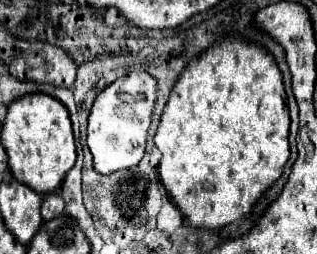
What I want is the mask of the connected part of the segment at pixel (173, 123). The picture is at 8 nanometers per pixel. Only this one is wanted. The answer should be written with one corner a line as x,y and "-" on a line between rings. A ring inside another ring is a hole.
227,38
221,40
217,46
213,46
213,50
207,50
201,58
197,58
197,62
193,62
193,66
187,66
181,74
181,78
177,80
177,86
173,88
173,94
169,96
169,102
161,114
161,122
155,134
155,146
161,152
161,160
157,164
157,172
159,178
171,198
171,202
179,208
179,212
183,214
183,218
195,226
195,228
223,228
235,220
243,220
245,216
251,214
255,202
263,196
265,190
271,188
271,184
283,174
283,166
289,160
289,110
285,104
285,88
283,88
283,78
281,72
273,60
271,54
267,54
263,48
249,44
245,40
235,40
235,38

